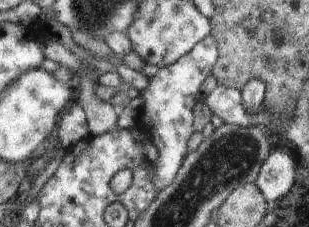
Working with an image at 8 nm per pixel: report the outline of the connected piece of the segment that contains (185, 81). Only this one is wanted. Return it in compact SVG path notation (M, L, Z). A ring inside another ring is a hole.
M209 34L179 60L168 67L160 68L154 76L149 77L147 88L140 91L140 96L144 99L145 120L141 117L137 118L135 126L143 126L145 122L144 130L159 152L157 161L152 163L151 176L153 186L159 191L173 182L182 160L188 153L187 141L195 131L192 110L197 101L196 96L205 78L212 73L217 59L217 41Z

